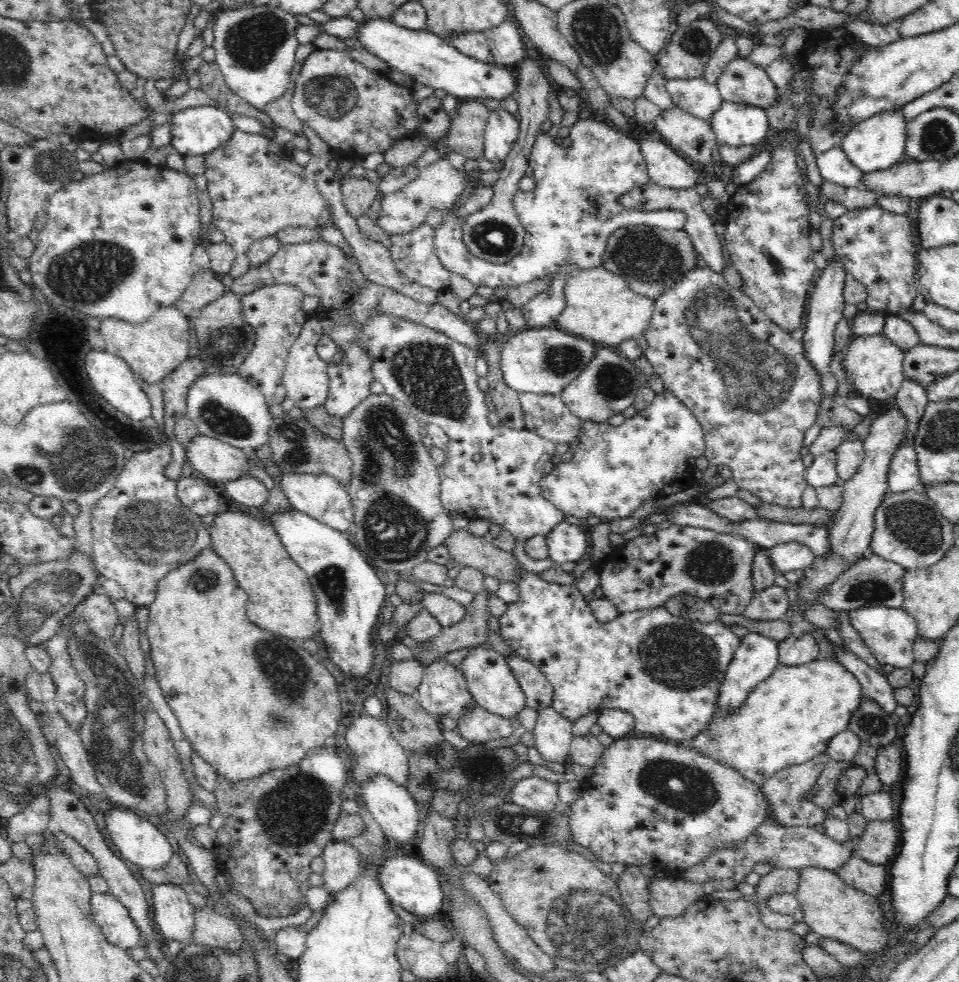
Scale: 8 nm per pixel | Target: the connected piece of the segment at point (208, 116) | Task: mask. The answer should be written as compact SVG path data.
M196 106L172 116L172 146L182 156L204 156L226 144L236 130L230 110Z

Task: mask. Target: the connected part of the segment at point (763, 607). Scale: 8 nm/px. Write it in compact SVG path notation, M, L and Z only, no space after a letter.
M770 586L754 594L750 606L742 612L746 620L782 620L788 610L788 596L784 596L784 588Z

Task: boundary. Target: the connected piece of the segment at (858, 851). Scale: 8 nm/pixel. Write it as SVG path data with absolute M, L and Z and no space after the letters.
M868 820L866 830L860 838L848 836L844 846L852 852L852 856L858 856L860 860L872 864L872 866L886 866L896 850L896 842L900 836L896 836L894 820Z

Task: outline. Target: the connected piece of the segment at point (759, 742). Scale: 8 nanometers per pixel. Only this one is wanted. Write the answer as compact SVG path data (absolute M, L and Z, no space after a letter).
M820 658L796 668L780 666L748 694L740 708L732 712L718 710L710 724L682 746L762 786L776 772L824 754L832 736L848 730L848 720L860 708L862 698L860 682L842 664Z

